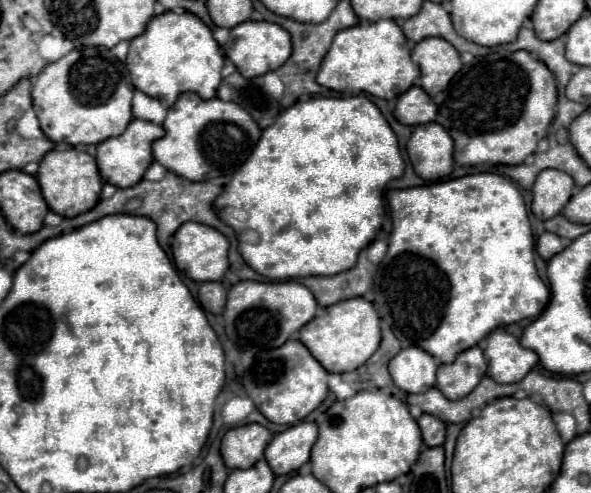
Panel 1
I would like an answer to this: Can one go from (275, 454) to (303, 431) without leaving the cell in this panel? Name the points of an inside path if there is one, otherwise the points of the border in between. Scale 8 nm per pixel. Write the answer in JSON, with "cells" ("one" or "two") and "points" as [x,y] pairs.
{"cells":"one","points":[[281,438]]}

